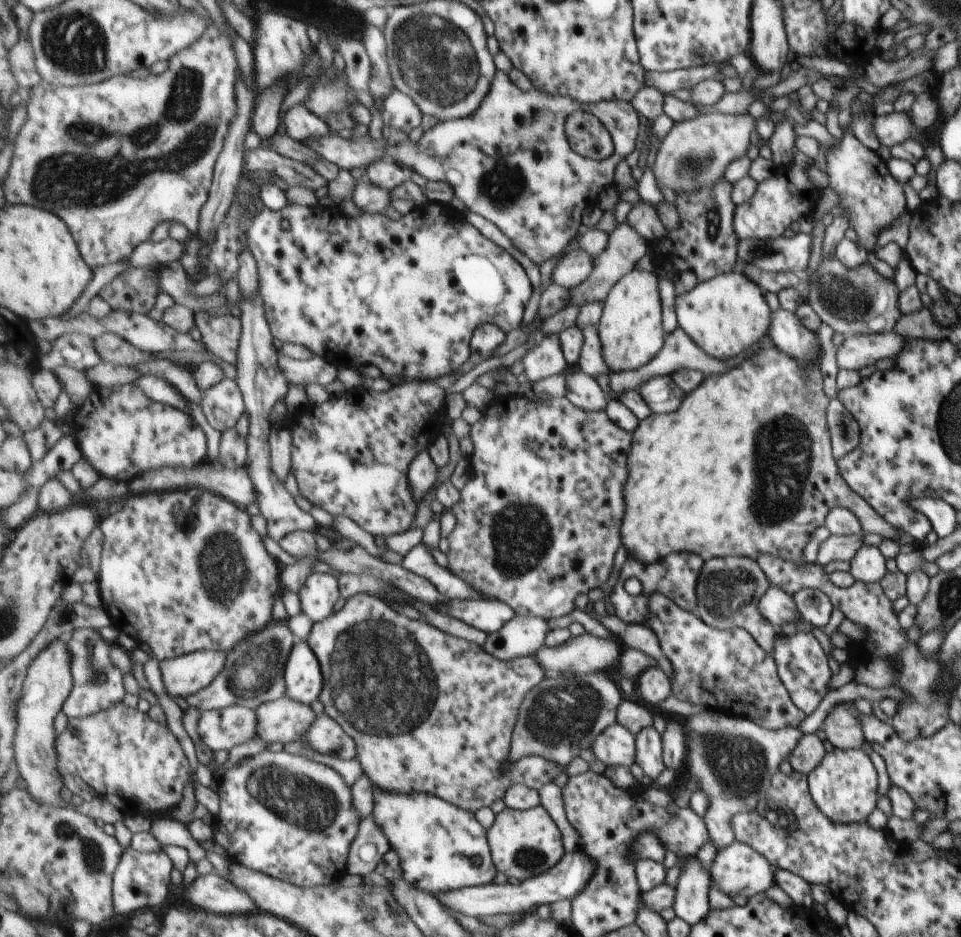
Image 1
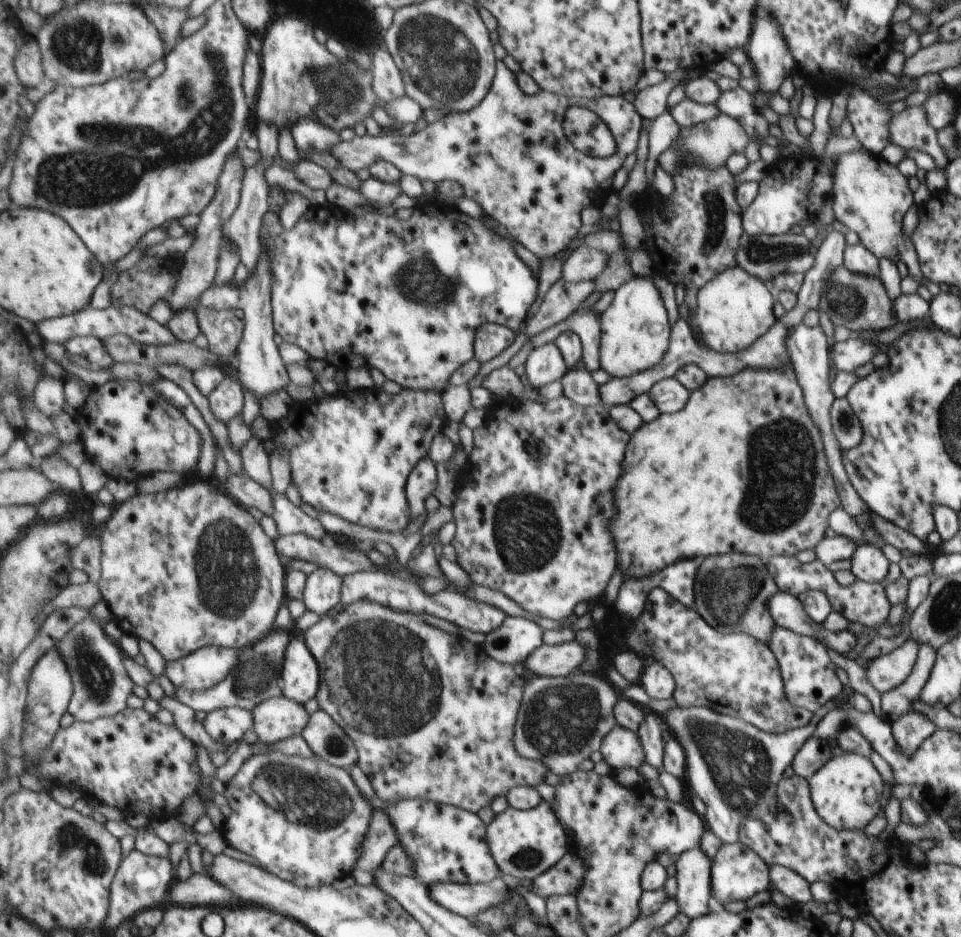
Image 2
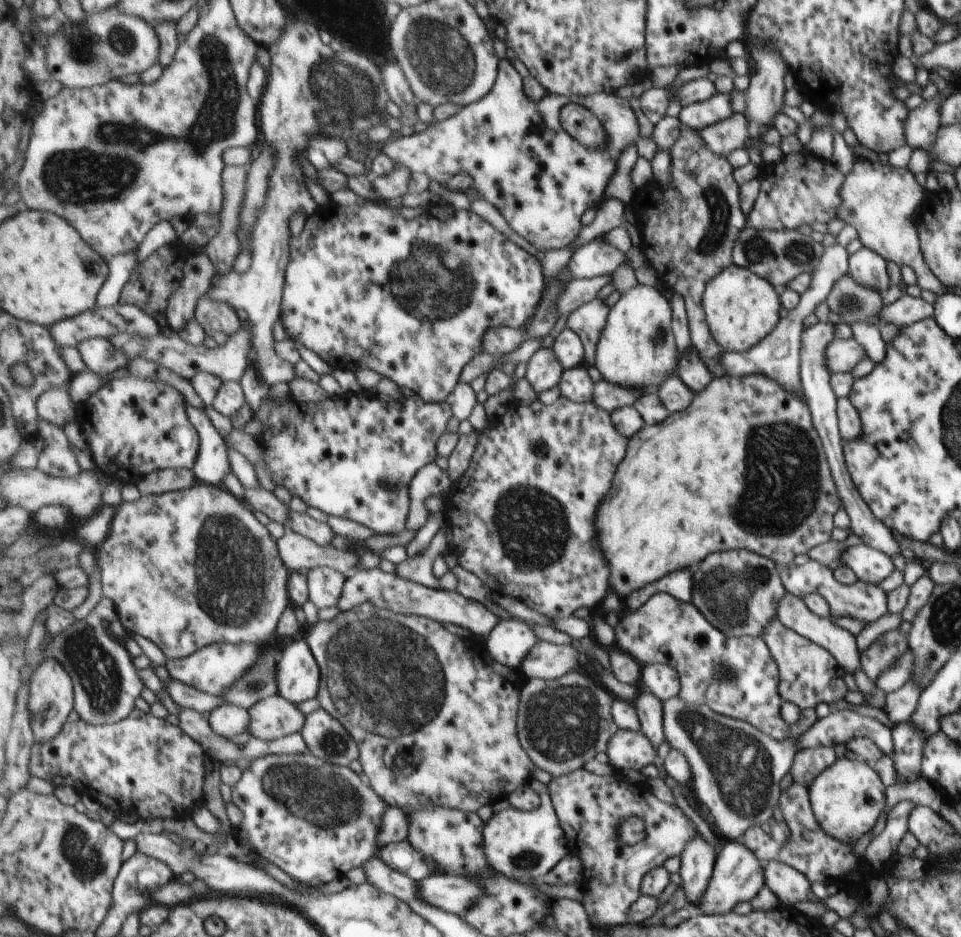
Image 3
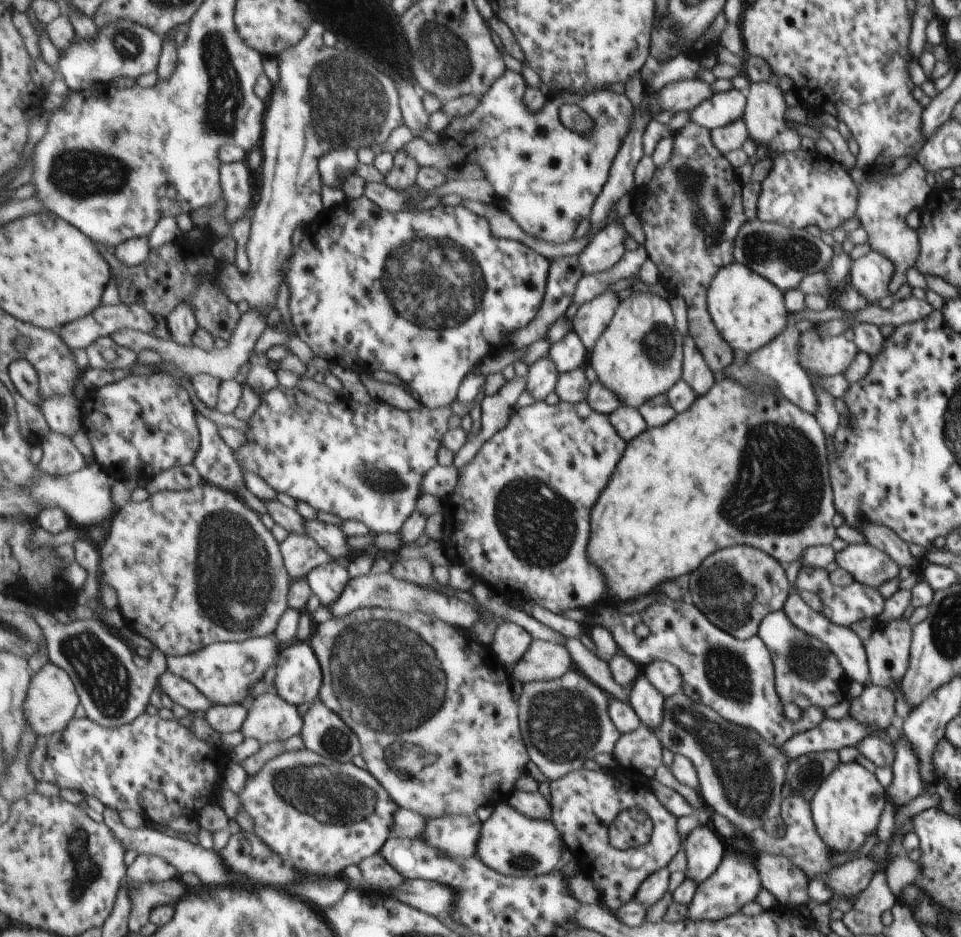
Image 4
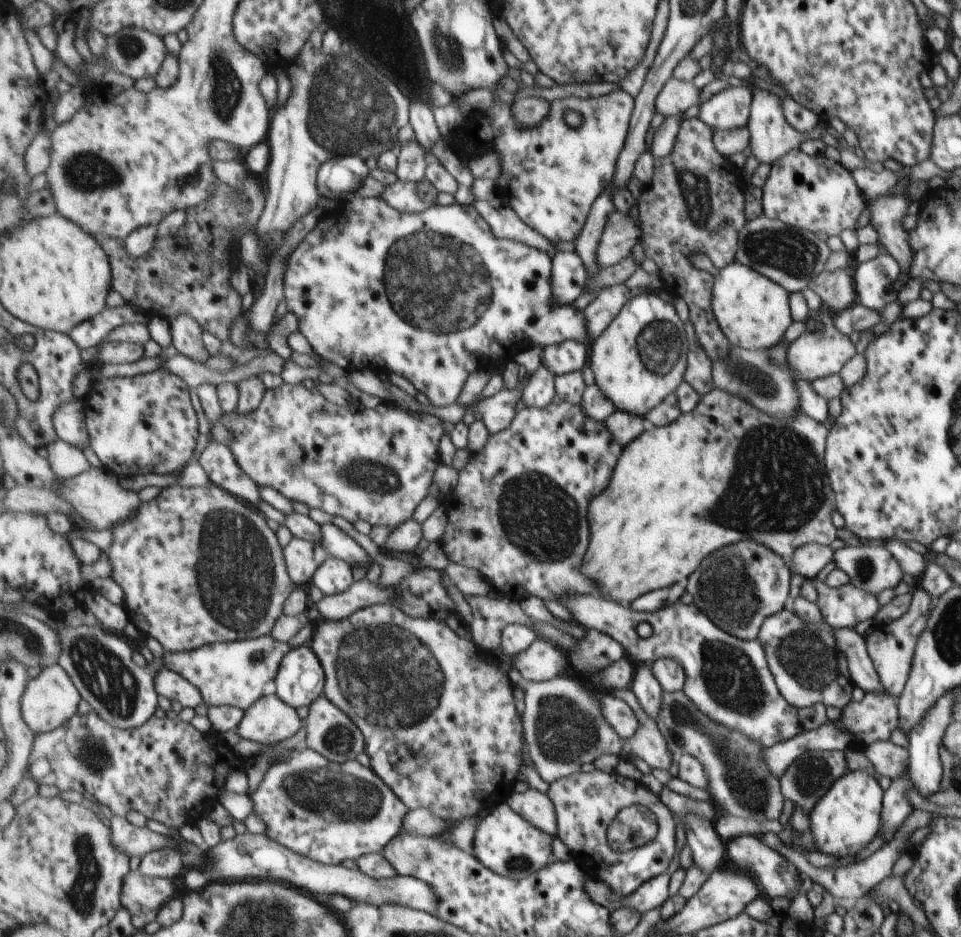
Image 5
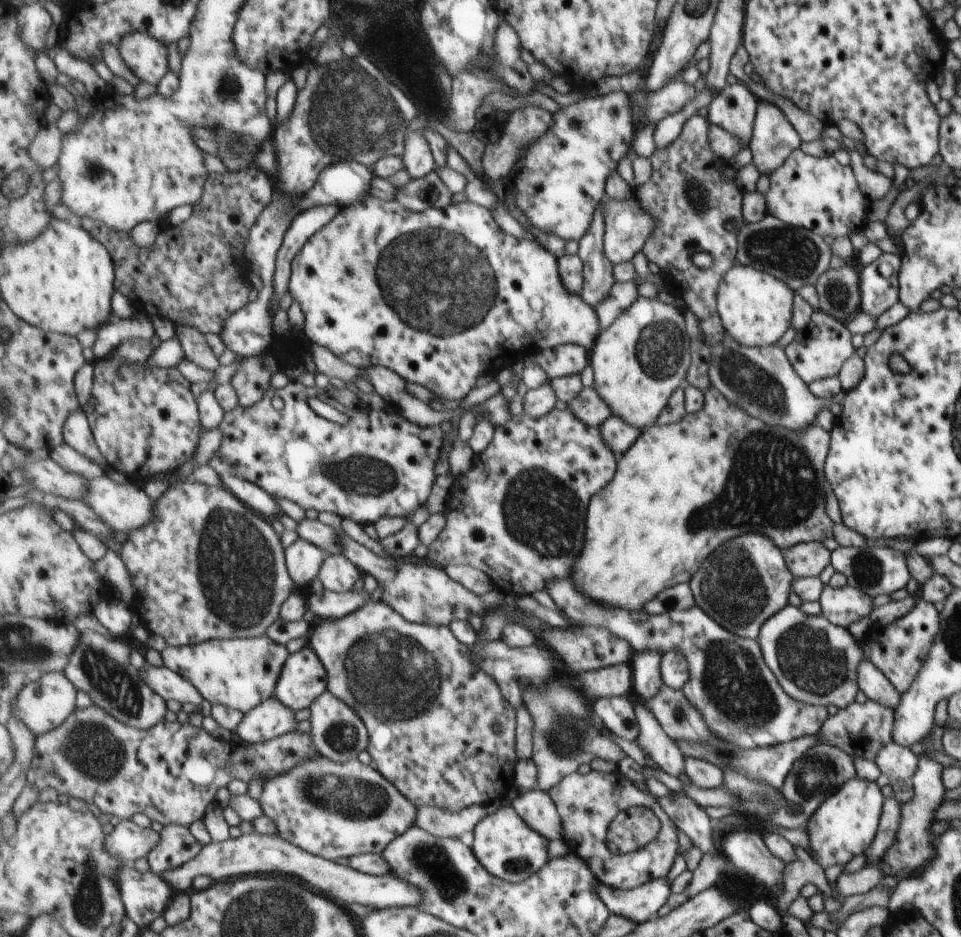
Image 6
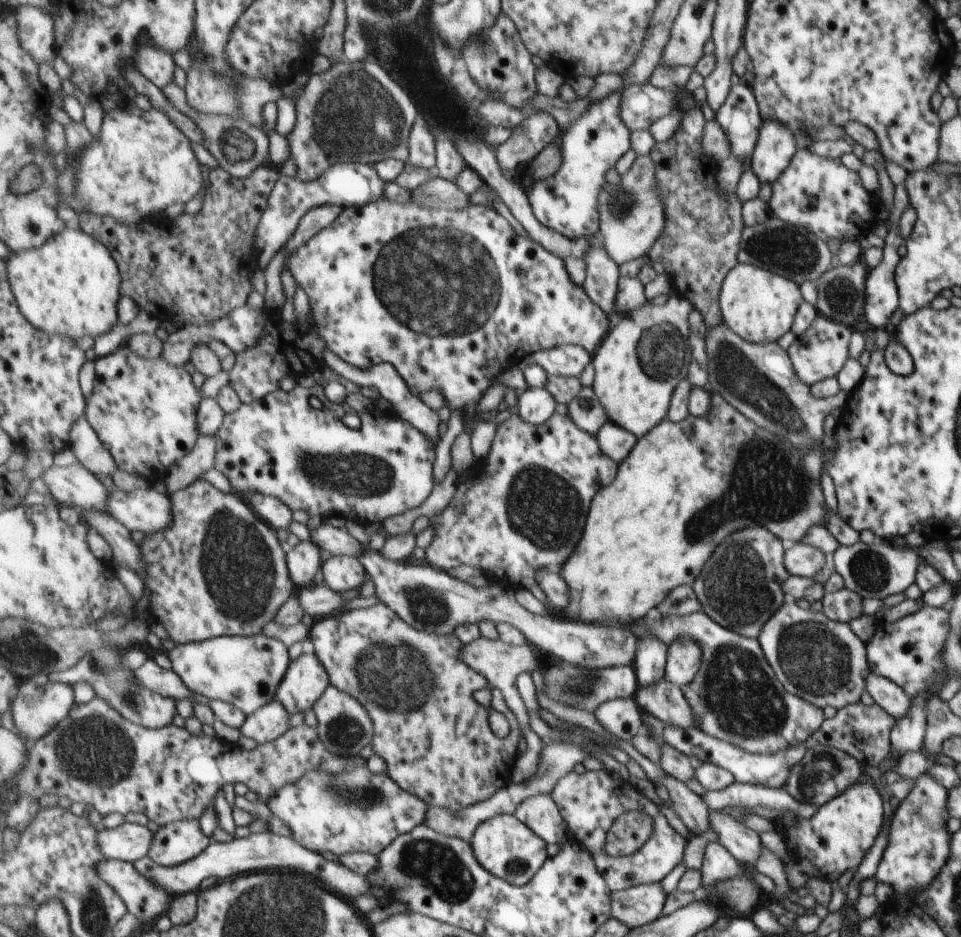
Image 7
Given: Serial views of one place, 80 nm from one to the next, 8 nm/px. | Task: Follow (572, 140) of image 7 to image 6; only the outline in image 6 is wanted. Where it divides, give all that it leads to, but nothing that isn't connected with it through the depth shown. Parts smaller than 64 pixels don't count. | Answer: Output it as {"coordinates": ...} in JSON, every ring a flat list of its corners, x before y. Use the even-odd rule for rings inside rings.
{"coordinates":[[612,92,601,97,581,100,562,108,553,116,554,125,550,131,527,147,528,153,513,170,516,174,516,201,537,228,565,240,580,241,591,228,597,207,606,199,605,184,609,176,617,170,621,158,633,148,637,128,632,119,632,100,626,92]]}

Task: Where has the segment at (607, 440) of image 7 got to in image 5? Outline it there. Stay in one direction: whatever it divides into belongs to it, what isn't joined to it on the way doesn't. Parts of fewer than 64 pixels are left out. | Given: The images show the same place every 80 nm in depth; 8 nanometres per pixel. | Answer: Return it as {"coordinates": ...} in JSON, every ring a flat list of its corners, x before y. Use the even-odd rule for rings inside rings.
{"coordinates":[[617,411,607,418,604,423,607,425,612,437,625,448,631,444,648,427,646,418,634,414]]}

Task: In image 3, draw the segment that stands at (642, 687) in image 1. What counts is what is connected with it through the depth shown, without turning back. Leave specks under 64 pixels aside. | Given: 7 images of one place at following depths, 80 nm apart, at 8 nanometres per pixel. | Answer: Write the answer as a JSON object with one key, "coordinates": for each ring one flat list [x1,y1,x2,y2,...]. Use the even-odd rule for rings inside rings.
{"coordinates":[[649,663,644,665,641,684,661,702,679,695,680,692,678,672,668,664]]}

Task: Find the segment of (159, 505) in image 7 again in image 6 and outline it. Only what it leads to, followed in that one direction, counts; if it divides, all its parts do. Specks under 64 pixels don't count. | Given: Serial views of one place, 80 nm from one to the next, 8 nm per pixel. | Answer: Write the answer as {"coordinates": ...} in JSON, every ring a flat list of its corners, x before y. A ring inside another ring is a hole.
{"coordinates":[[101,477,98,479,87,479,89,485,88,496,83,500,91,505,99,516,117,532,127,532,147,526,156,516,157,500,153,500,138,483,131,482,117,484,111,478]]}

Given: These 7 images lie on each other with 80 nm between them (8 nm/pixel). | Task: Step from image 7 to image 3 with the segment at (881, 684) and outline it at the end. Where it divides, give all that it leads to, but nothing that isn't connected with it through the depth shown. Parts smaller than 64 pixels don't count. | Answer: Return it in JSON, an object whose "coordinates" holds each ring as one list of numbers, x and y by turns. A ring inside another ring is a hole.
{"coordinates":[[792,594,785,595,781,598,780,602,776,606,776,617,785,624,786,627,793,629,793,632,808,638,815,644,821,645,821,648,828,649,830,653,837,659,837,664,841,665,841,668,845,668,845,672,853,673,860,668,860,654,858,645,855,642,856,638,851,635,847,630,835,625,829,621,828,617,820,617,813,614,803,604,802,597,796,597]]}

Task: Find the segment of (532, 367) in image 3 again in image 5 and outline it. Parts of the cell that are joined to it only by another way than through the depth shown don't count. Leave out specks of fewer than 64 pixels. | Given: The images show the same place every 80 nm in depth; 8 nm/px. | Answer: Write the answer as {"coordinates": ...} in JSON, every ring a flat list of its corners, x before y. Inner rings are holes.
{"coordinates":[[541,364,525,382,522,400,526,407,538,409,549,406,555,400,556,376]]}

